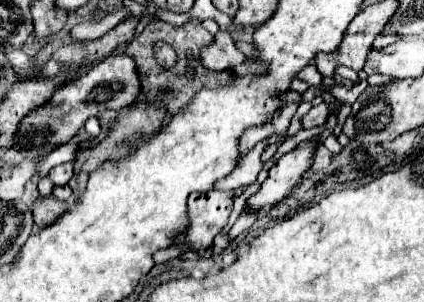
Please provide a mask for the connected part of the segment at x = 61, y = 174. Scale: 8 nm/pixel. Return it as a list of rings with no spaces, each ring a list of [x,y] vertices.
[[[61,164],[51,168],[49,172],[49,180],[53,182],[53,186],[65,186],[73,176],[73,166],[71,164]]]

